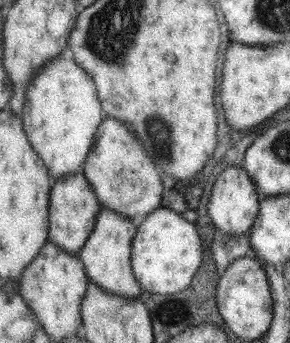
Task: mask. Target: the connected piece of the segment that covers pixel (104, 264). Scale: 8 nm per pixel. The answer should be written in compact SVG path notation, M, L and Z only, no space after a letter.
M102 207L96 215L89 237L77 252L89 280L101 289L126 298L137 298L142 292L130 266L131 242L136 226L137 222L130 217Z

